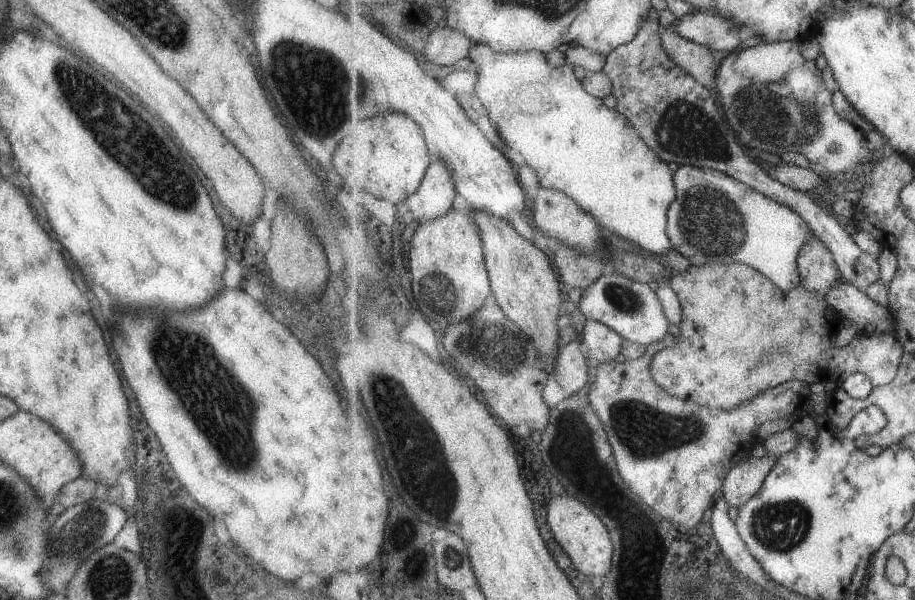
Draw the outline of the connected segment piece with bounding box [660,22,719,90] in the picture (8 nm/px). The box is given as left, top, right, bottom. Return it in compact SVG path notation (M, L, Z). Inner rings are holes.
M674 22L663 28L660 36L663 38L665 50L672 55L677 64L685 69L685 72L692 74L697 82L702 82L703 86L708 89L717 89L719 68L714 68L715 58L713 58L713 54L707 46L683 38L675 30Z

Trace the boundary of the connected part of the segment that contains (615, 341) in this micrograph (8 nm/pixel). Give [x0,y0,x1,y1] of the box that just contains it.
[580,320,623,364]

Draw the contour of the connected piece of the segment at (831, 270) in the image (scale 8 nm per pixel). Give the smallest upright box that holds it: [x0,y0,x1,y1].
[798,236,843,292]

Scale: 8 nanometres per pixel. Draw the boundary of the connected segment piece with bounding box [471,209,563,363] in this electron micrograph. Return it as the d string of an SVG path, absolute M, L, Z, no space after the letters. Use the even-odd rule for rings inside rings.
M472 209L471 214L481 230L492 293L505 314L529 336L531 344L539 350L539 357L554 363L561 348L559 312L563 303L557 272L547 256L533 242L521 236L507 218L503 220L483 210Z

